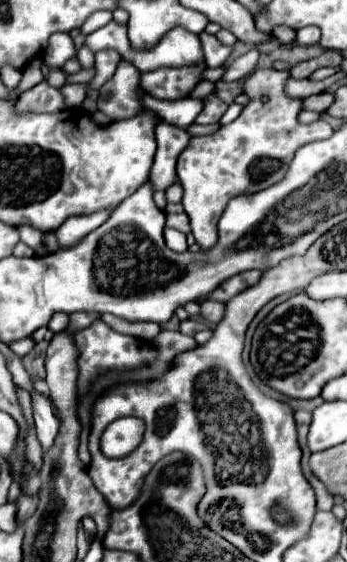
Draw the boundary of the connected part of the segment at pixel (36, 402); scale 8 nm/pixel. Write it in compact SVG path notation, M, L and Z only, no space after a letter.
M32 389L30 391L30 397L32 397L32 411L34 411L34 423L36 423L36 431L38 431L38 439L42 443L44 449L48 449L56 437L56 431L58 431L58 419L54 417L52 413L52 405L50 405L50 399Z

